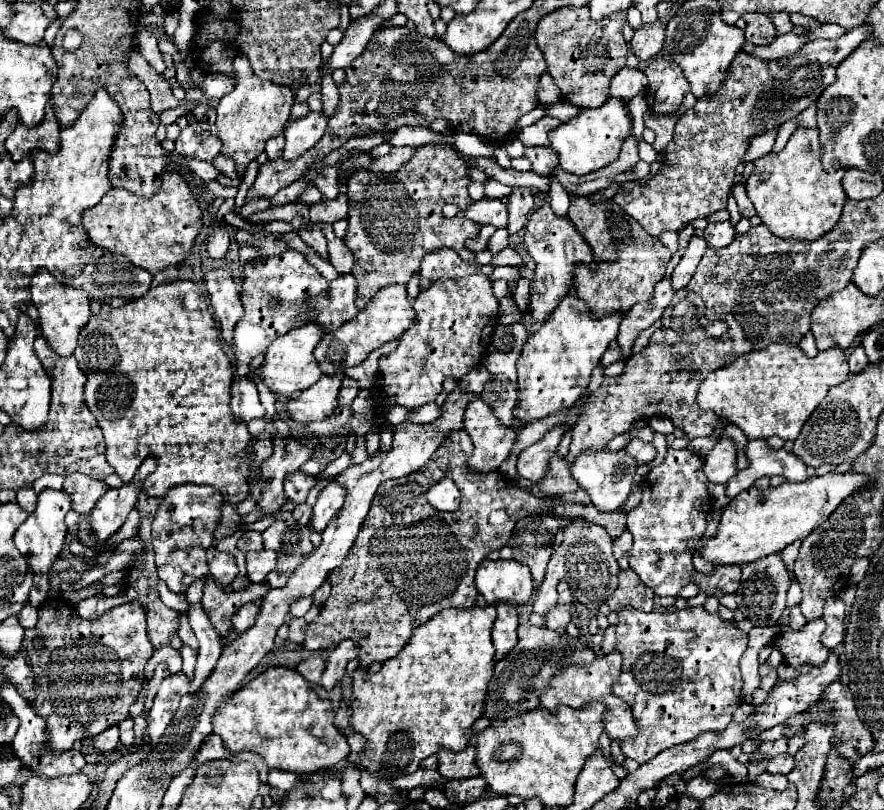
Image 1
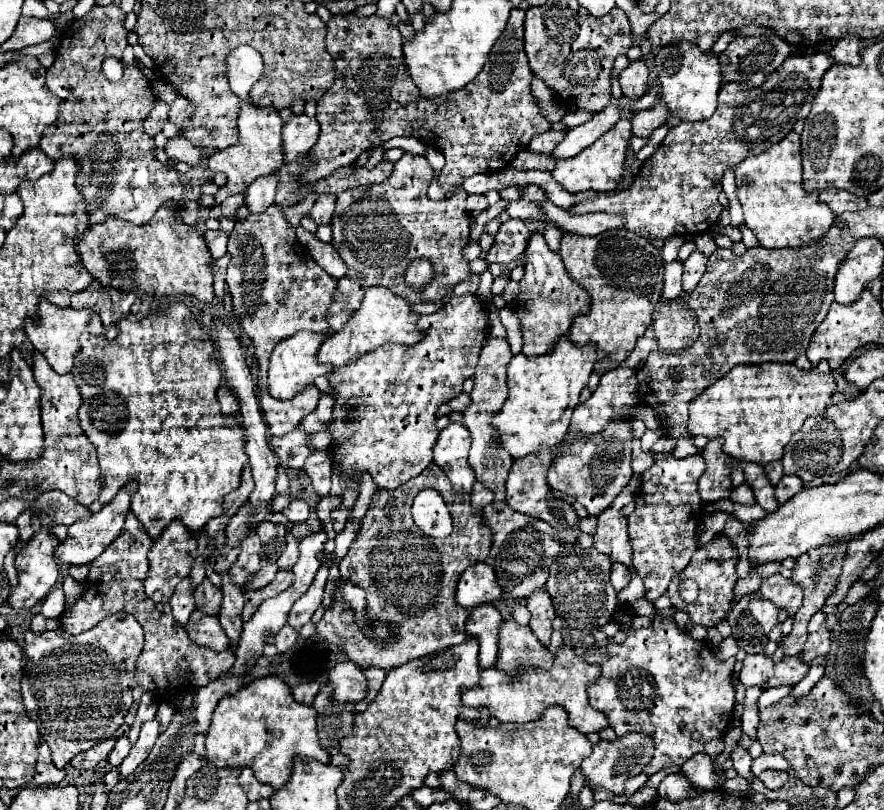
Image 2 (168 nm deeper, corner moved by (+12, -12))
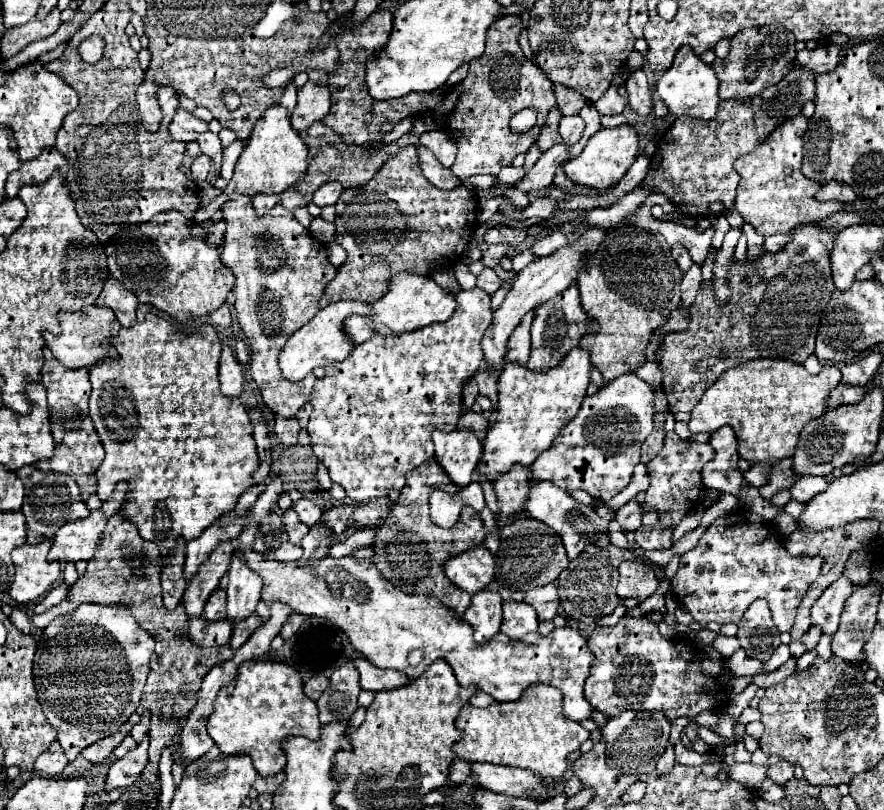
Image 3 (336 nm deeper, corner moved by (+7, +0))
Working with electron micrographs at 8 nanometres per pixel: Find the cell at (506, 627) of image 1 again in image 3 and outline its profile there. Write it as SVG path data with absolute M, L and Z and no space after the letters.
M488 590L474 594L470 607L464 613L464 621L472 625L476 641L480 643L490 641L494 635L500 633L500 623L502 623L500 595Z

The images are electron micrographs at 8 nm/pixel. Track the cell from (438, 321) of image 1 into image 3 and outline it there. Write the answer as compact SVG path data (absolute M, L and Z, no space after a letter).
M474 287L474 289L468 289L468 291L462 289L462 291L456 293L456 303L458 303L456 311L444 323L432 323L428 327L422 327L422 329L416 329L416 331L408 331L404 335L388 335L384 341L382 341L382 337L372 337L372 339L356 345L348 359L330 363L326 367L326 377L316 381L316 387L314 387L312 397L310 397L310 403L314 405L314 411L312 411L312 417L308 421L308 431L310 431L310 437L312 437L312 451L328 467L330 479L334 483L342 485L346 489L346 495L352 501L362 503L362 501L370 501L370 499L376 499L376 497L386 497L392 489L400 491L404 487L404 483L406 483L406 473L412 471L414 467L418 467L420 463L424 463L426 459L430 459L434 455L434 445L430 441L430 433L434 429L442 429L442 431L456 429L456 423L458 423L458 417L460 417L460 411L462 411L462 387L464 387L464 383L470 377L474 377L478 373L478 369L482 365L482 357L484 355L482 355L482 349L480 349L480 339L482 339L484 331L488 329L488 325L492 323L490 295L484 289L480 289L480 287Z

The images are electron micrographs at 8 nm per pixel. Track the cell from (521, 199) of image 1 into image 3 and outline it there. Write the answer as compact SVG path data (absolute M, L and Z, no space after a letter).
M500 243L500 245L490 245L484 255L482 255L482 261L486 267L496 267L500 263L502 257L506 257L514 247L508 247L508 243Z

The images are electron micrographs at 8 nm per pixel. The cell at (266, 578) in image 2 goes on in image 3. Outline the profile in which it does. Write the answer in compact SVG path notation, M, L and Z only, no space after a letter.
M282 543L278 549L266 553L268 559L276 559L276 561L296 561L300 559L300 555L302 555L302 547L294 543Z

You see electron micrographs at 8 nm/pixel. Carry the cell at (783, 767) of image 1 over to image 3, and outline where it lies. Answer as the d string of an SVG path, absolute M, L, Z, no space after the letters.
M778 761L776 765L768 767L768 777L778 783L778 785L784 785L788 779L794 777L794 767L788 763L788 761Z

